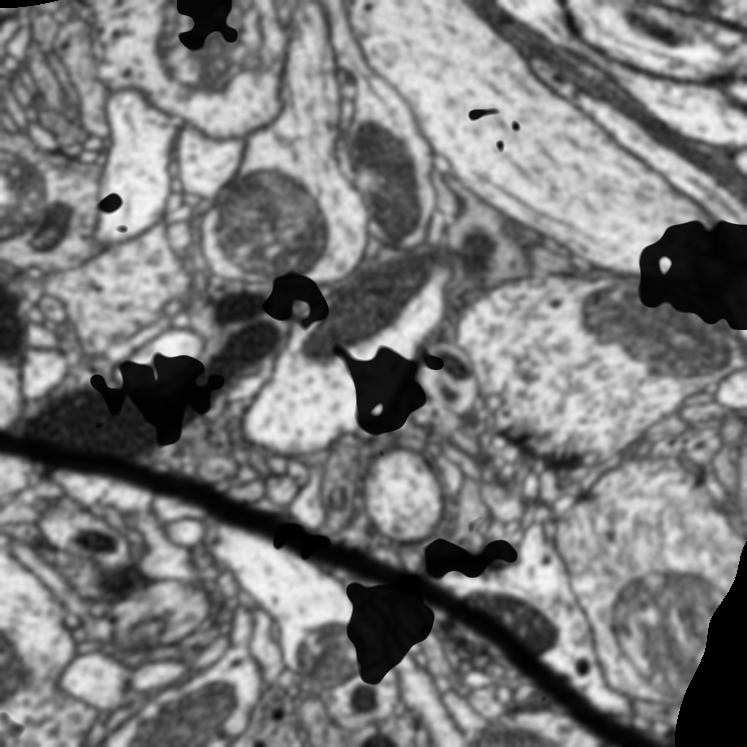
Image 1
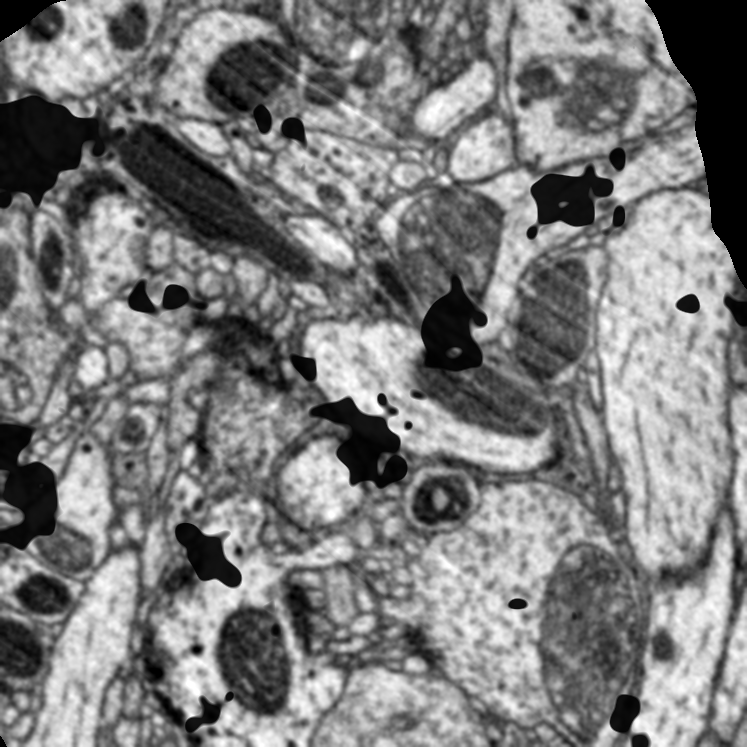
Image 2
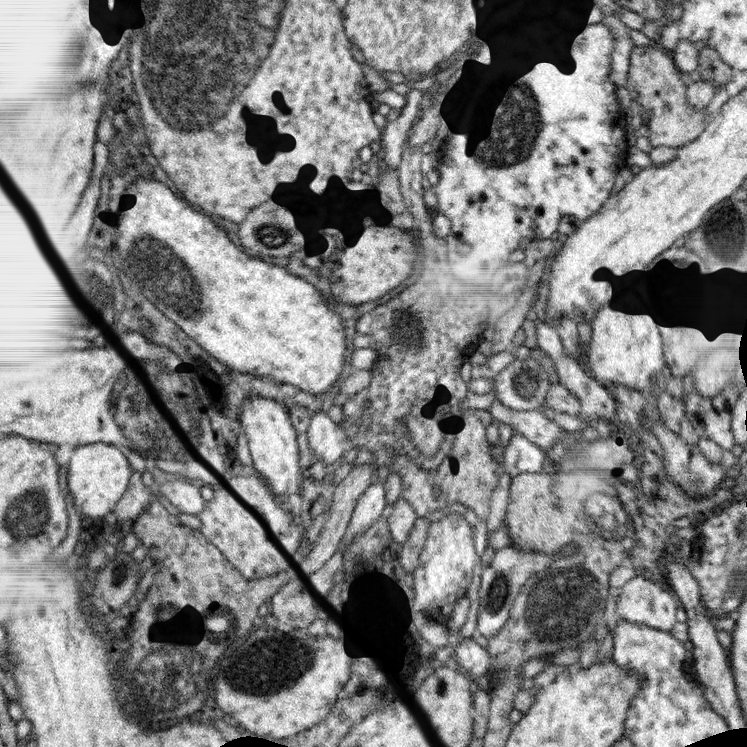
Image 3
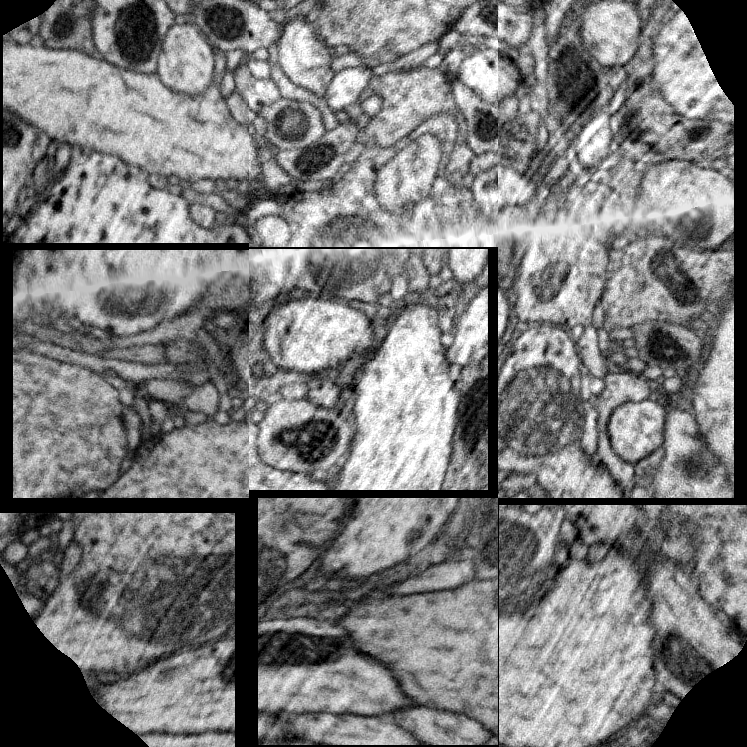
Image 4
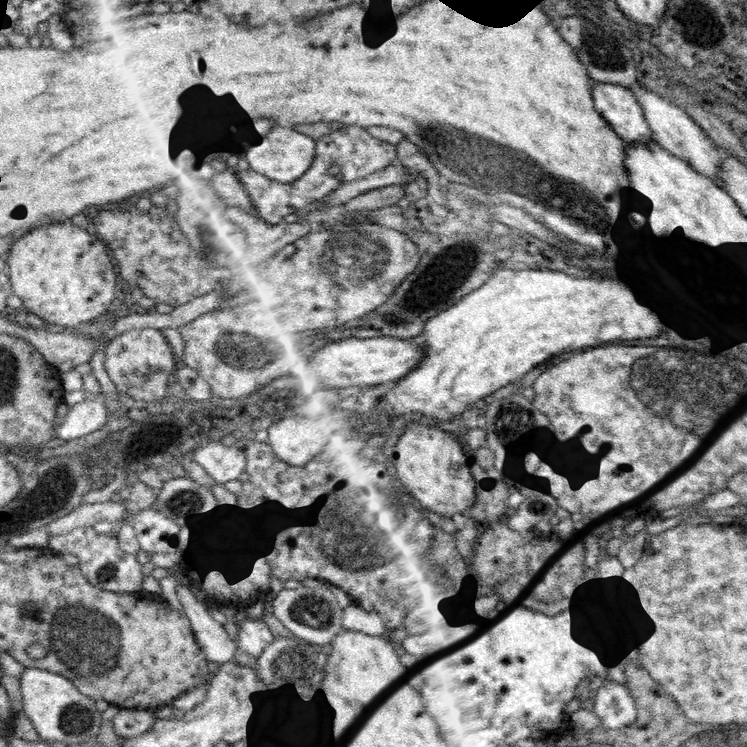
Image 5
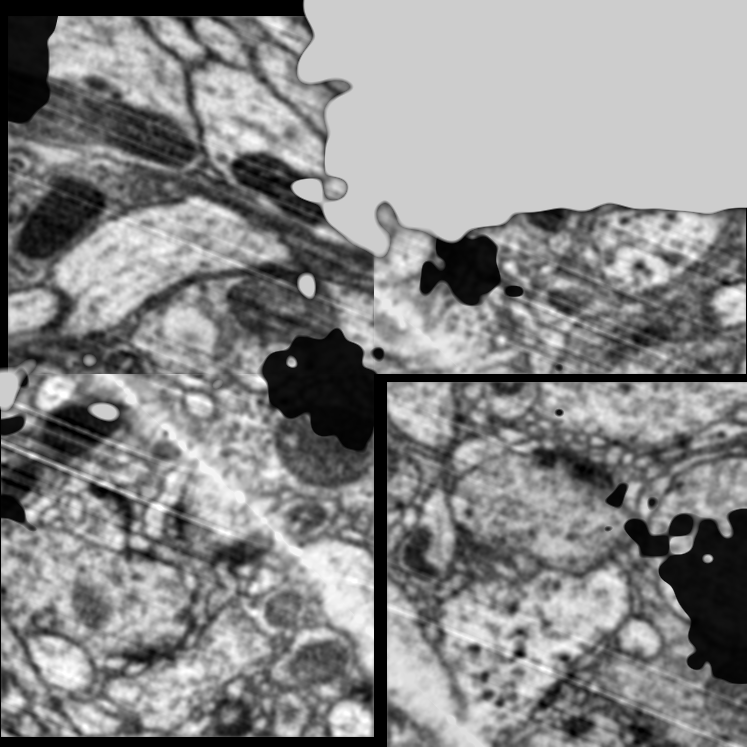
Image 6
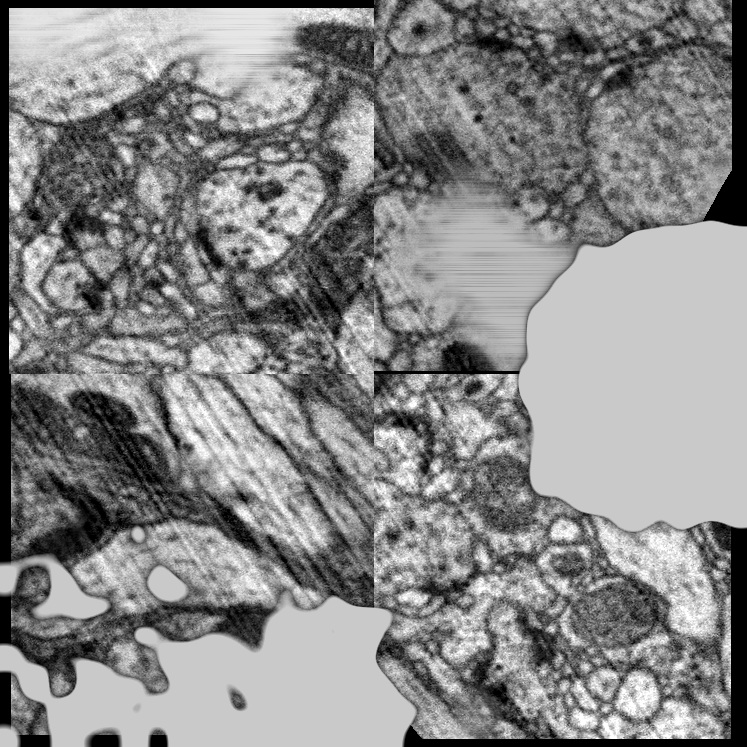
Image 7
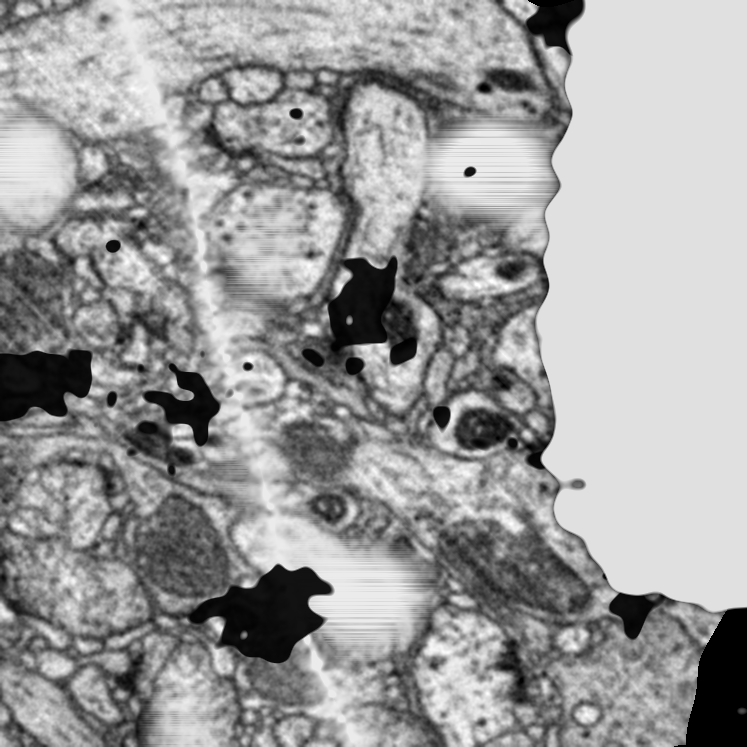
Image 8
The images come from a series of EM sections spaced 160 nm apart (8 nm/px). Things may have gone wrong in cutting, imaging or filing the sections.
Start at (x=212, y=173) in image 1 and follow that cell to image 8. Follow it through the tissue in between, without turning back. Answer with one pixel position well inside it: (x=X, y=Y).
(x=249, y=86)

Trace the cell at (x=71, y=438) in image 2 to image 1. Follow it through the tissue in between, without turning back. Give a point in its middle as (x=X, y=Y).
(x=262, y=647)

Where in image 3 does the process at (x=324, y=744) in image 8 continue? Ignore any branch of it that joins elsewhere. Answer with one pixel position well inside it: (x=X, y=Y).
(x=625, y=341)

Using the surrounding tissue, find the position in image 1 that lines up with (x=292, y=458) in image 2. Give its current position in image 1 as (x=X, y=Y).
(x=365, y=487)

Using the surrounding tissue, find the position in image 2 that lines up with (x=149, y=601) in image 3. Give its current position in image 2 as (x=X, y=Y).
(x=393, y=69)

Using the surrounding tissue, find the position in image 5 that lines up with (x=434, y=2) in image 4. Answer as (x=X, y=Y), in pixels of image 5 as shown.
(x=138, y=625)

